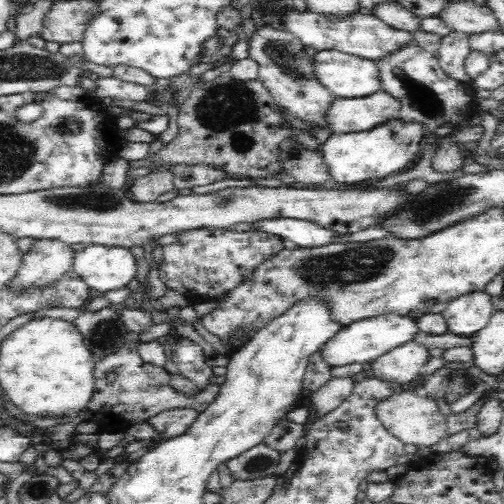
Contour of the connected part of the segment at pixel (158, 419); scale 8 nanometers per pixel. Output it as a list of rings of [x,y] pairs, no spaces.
[[[175,408],[161,412],[146,422],[152,425],[156,434],[171,439],[184,434],[199,414],[195,408]]]

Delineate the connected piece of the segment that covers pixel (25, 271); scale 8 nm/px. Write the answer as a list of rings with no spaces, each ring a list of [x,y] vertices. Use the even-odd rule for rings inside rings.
[[[53,238],[35,239],[10,285],[14,289],[43,287],[57,281],[65,272],[72,269],[73,258],[76,255],[74,247],[77,246]]]

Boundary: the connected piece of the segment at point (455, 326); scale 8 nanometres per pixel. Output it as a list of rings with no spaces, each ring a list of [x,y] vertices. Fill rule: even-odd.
[[[476,291],[464,293],[463,295],[453,298],[447,307],[441,313],[447,321],[449,332],[460,334],[462,336],[475,335],[478,330],[485,328],[492,314],[495,313],[492,297],[486,291]]]

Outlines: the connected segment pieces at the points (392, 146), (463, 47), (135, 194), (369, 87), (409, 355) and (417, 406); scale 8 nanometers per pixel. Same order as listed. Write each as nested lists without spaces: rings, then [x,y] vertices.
[[[393,117],[387,123],[366,132],[331,133],[320,146],[320,151],[327,164],[330,179],[340,186],[350,188],[398,174],[399,170],[408,166],[408,162],[416,156],[420,150],[418,147],[424,142],[419,124],[406,124]]]
[[[452,31],[441,37],[438,62],[450,77],[460,82],[470,83],[471,79],[464,68],[466,57],[470,51],[470,35]]]
[[[172,171],[151,172],[134,180],[134,184],[129,187],[129,196],[139,204],[155,202],[159,196],[174,189],[173,180]]]
[[[330,49],[318,51],[312,64],[320,84],[336,99],[364,98],[381,89],[374,60]]]
[[[414,339],[385,352],[369,363],[374,377],[407,384],[423,373],[430,357],[428,349]]]
[[[404,391],[400,394],[395,394],[391,399],[384,400],[383,403],[376,406],[376,415],[379,416],[380,421],[388,429],[388,432],[391,432],[404,444],[434,446],[448,432],[446,415],[440,412],[436,401],[423,395],[422,392]]]

